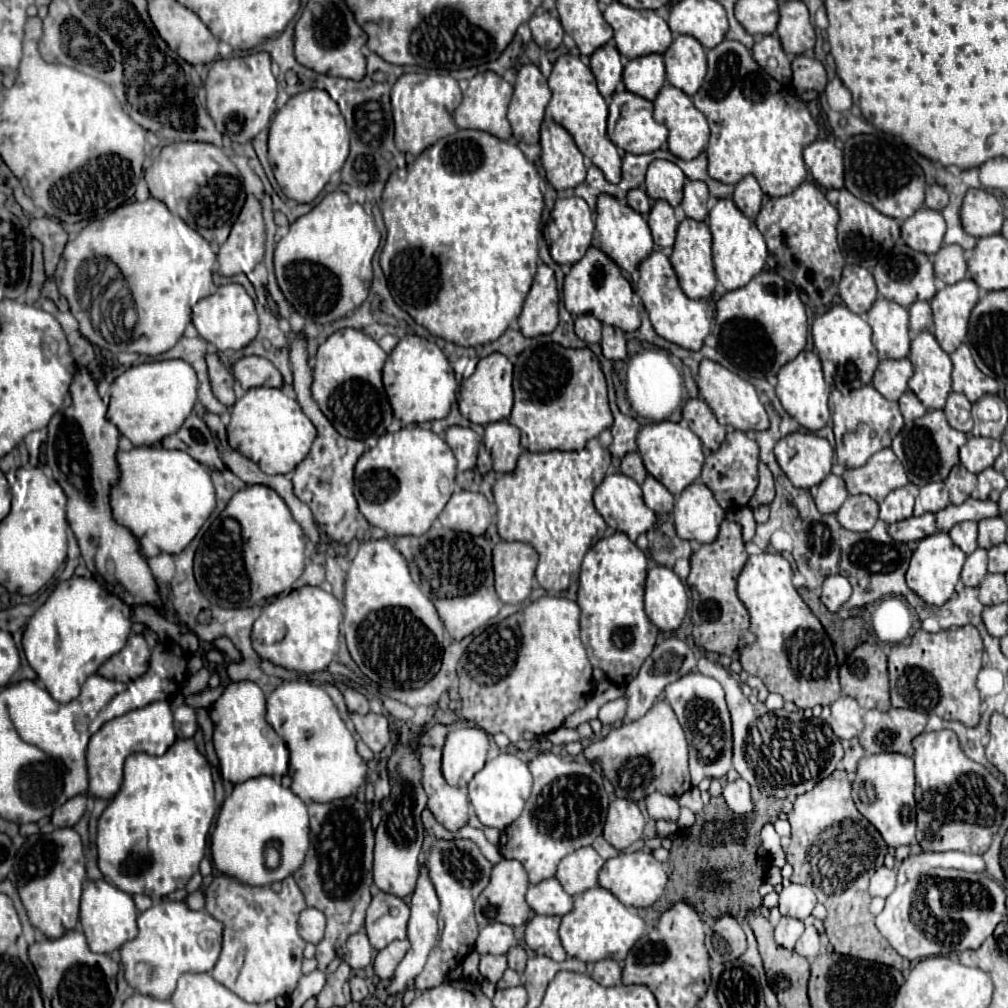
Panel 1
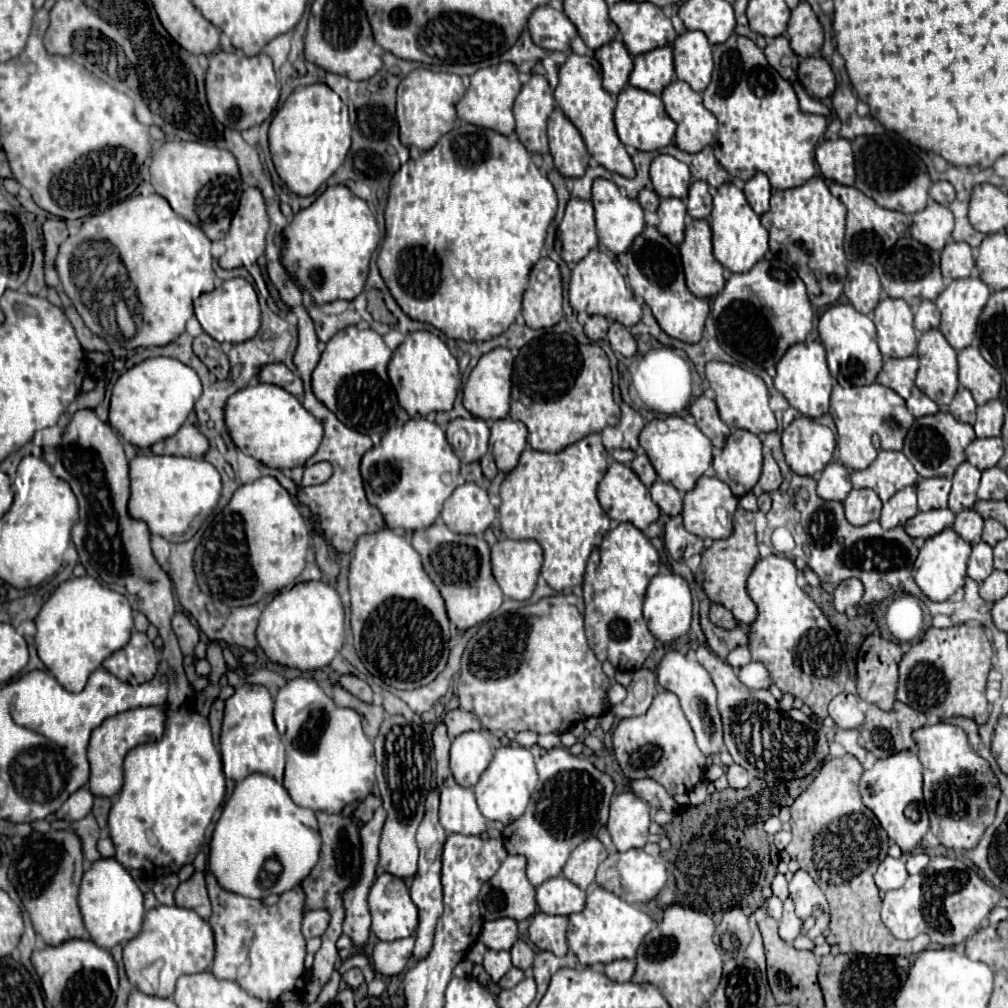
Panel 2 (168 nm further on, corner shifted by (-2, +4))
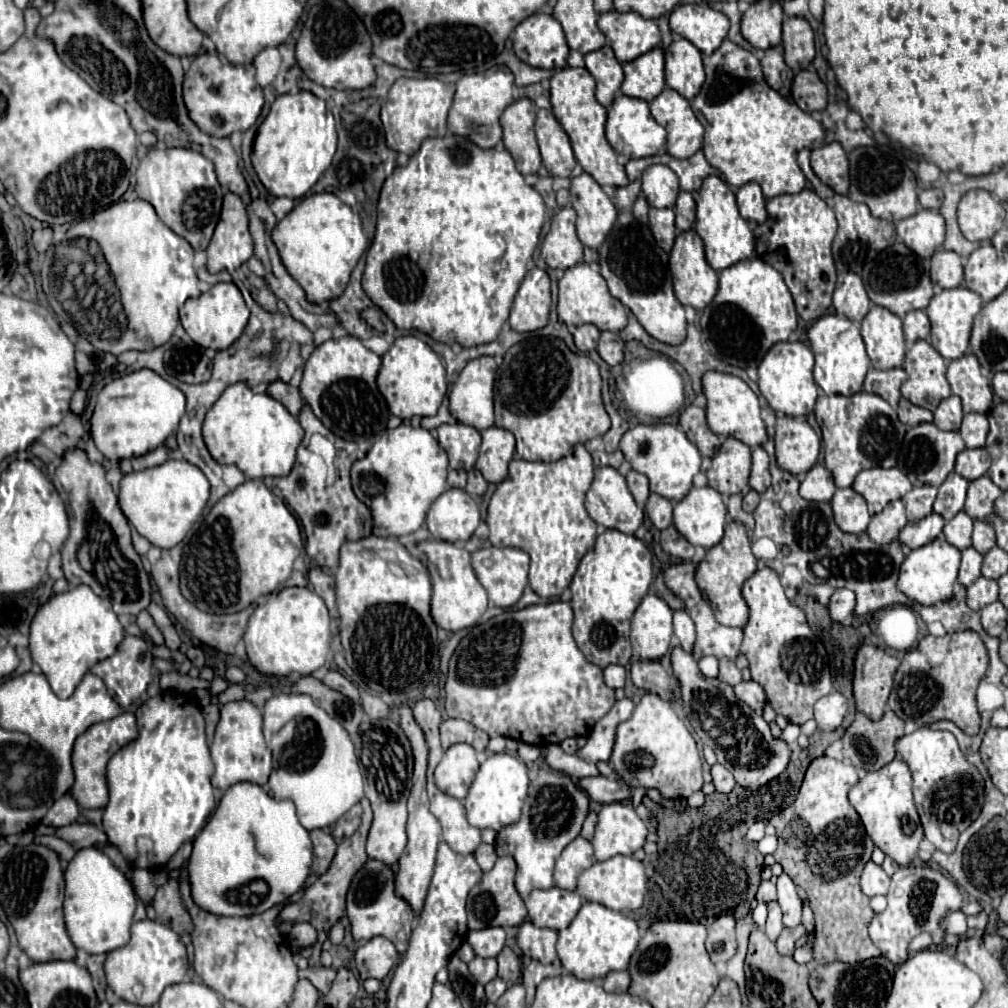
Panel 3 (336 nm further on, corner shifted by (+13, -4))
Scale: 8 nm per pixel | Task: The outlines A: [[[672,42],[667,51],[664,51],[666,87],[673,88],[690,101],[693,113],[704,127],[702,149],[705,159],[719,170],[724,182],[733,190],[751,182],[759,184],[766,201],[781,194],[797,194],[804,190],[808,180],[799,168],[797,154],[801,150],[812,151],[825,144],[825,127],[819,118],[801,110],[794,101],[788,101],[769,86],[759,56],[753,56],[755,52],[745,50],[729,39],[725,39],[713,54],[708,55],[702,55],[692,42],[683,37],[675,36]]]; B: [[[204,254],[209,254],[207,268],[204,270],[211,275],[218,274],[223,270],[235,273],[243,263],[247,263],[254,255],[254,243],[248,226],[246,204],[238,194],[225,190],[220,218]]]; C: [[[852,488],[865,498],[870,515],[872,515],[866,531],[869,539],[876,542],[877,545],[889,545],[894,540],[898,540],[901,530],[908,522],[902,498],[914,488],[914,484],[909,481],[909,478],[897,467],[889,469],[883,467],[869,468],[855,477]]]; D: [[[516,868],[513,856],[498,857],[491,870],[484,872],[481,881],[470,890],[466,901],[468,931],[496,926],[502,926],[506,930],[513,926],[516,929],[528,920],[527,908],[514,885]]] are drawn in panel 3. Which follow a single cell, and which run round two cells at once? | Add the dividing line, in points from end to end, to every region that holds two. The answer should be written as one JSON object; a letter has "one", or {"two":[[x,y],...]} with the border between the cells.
{"A":{"two":[[702,55],[701,60],[705,72],[704,82],[700,90],[690,101]]},"B":"one","C":{"two":[[901,499],[890,501],[872,515]]},"D":"one"}

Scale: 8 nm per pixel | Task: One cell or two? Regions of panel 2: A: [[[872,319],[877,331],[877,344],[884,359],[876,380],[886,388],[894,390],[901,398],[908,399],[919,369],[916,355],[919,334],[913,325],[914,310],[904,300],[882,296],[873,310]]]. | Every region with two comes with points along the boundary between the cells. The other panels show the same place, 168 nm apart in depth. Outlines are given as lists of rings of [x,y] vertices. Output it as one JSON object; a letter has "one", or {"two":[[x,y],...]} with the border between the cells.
{"A":{"two":[[915,354],[899,357],[884,360]]}}

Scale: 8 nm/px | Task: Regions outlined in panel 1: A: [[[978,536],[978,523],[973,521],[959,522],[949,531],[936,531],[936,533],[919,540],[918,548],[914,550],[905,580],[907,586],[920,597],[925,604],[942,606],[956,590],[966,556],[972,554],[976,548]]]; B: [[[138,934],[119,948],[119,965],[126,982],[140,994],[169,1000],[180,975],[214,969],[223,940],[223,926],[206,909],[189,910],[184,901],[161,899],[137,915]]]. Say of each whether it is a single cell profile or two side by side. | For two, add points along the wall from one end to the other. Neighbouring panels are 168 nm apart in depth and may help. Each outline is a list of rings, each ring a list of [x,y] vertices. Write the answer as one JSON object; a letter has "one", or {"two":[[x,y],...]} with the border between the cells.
{"A":{"two":[[948,531],[949,537],[967,554]]},"B":"one"}

